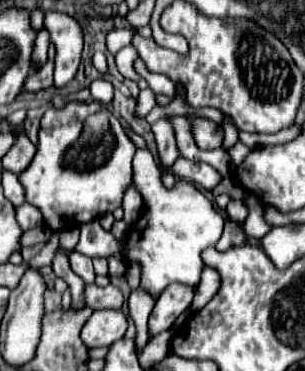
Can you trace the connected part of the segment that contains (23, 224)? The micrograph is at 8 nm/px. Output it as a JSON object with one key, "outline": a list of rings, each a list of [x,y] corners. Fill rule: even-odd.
{"outline":[[[27,202],[22,206],[16,207],[16,219],[23,231],[27,231],[43,223],[40,210]]]}

